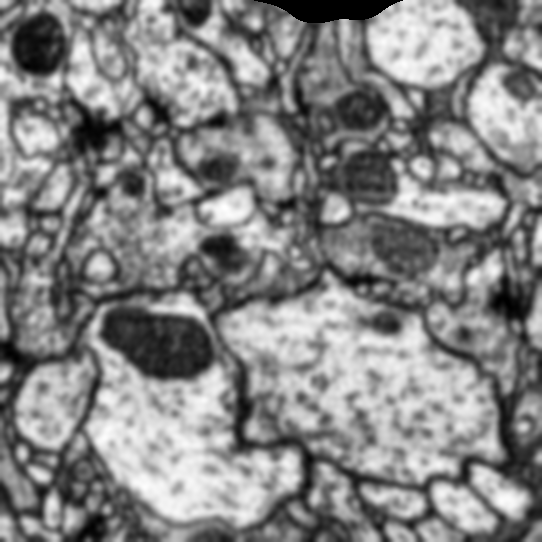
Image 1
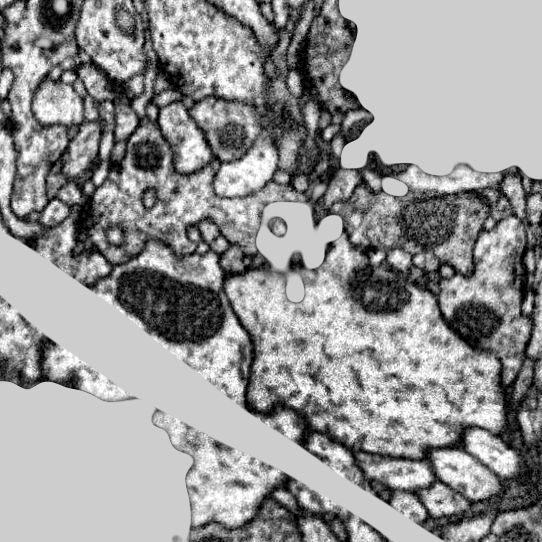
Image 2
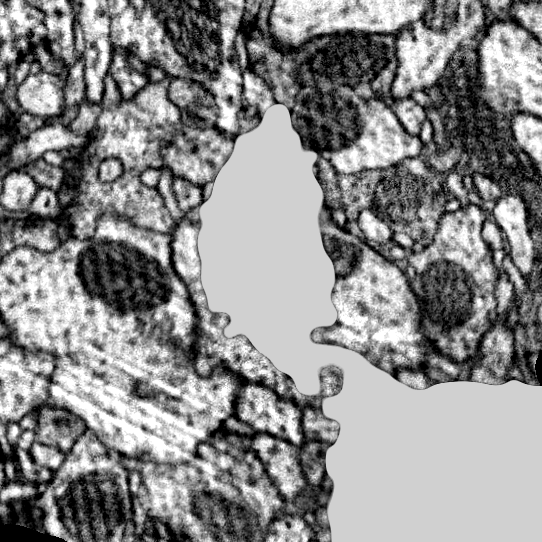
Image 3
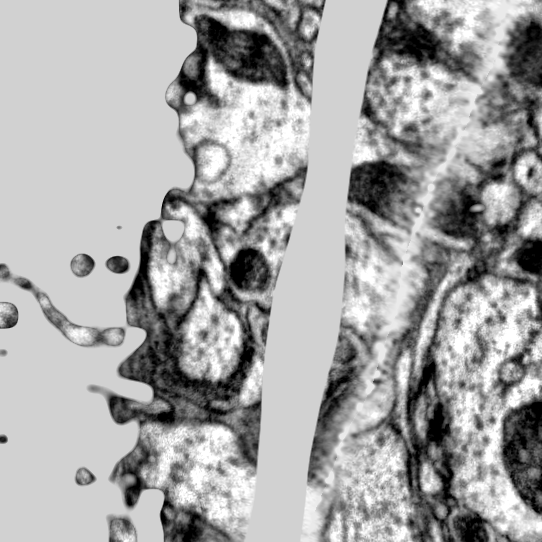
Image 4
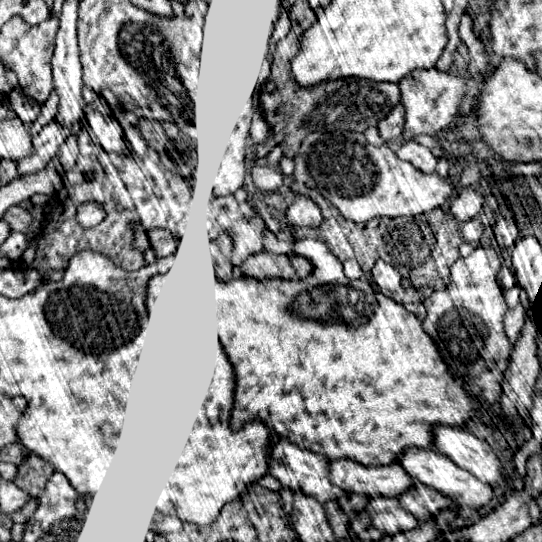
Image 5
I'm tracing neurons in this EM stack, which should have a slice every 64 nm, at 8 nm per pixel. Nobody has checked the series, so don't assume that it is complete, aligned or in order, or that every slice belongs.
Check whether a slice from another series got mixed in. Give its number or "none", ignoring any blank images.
4

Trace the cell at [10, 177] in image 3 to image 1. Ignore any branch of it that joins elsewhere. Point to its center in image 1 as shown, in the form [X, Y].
[39, 244]

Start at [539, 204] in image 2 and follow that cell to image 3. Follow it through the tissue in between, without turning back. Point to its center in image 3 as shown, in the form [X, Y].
[488, 190]

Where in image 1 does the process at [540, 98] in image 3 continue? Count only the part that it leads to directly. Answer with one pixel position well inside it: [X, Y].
[508, 107]

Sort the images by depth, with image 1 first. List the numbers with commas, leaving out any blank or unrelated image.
1, 2, 5, 3

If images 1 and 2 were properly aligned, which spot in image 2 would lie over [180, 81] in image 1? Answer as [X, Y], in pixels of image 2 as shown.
[194, 50]

